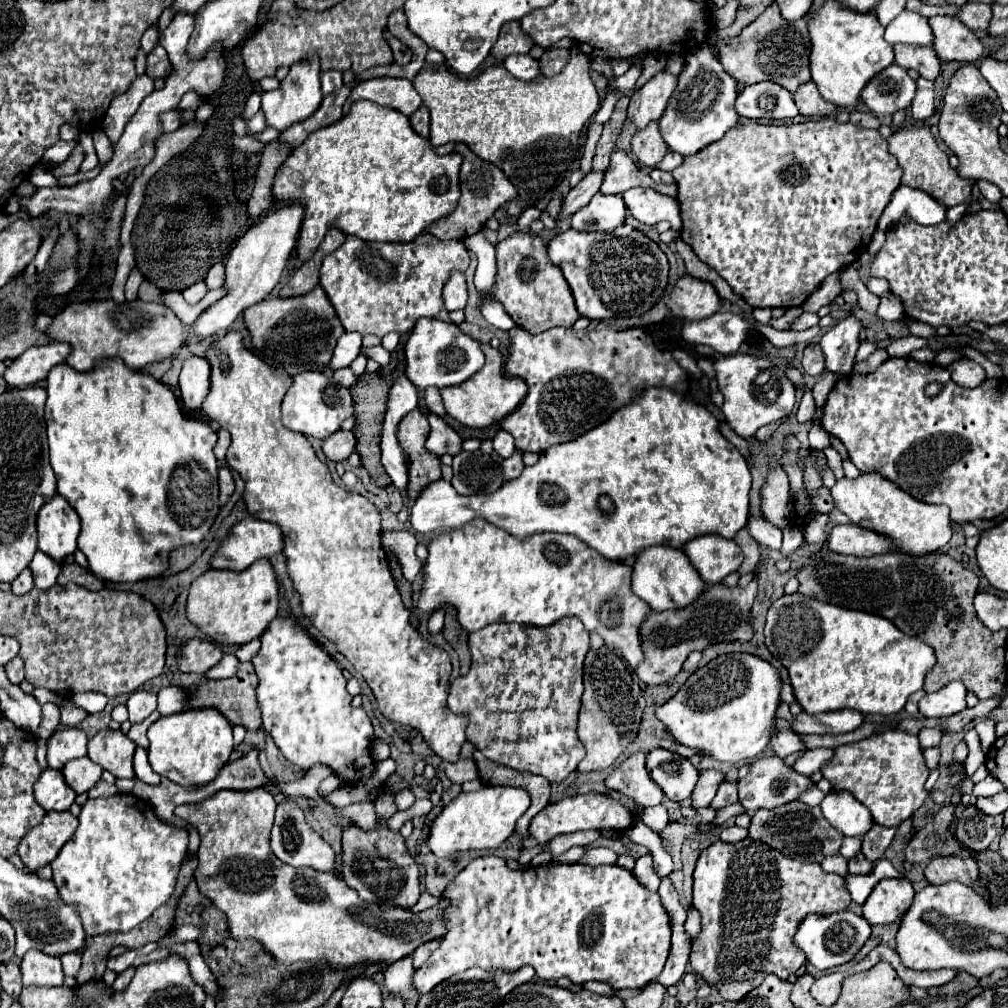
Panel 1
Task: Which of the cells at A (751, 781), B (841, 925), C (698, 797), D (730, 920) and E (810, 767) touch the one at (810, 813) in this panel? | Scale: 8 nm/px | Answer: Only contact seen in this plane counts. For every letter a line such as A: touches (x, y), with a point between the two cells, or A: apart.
A: touches (777, 806)
B: apart
C: apart
D: touches (781, 852)
E: apart

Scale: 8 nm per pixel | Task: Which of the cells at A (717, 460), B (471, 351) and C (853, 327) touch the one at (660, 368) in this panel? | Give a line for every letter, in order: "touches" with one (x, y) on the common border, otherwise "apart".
A: touches (615, 413)
B: apart
C: apart

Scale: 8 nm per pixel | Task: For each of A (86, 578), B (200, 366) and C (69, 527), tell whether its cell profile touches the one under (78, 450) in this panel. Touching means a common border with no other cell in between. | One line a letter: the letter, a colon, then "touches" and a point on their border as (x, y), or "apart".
A: touches (95, 575)
B: touches (184, 412)
C: touches (75, 512)

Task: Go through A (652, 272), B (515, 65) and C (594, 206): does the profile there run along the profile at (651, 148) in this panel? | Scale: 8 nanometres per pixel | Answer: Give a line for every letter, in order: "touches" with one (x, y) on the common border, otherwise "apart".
A: apart
B: apart
C: apart

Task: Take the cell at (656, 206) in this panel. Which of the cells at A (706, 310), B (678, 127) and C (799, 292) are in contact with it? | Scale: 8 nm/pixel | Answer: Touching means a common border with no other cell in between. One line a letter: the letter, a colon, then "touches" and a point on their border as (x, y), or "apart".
A: apart
B: apart
C: touches (679, 213)

